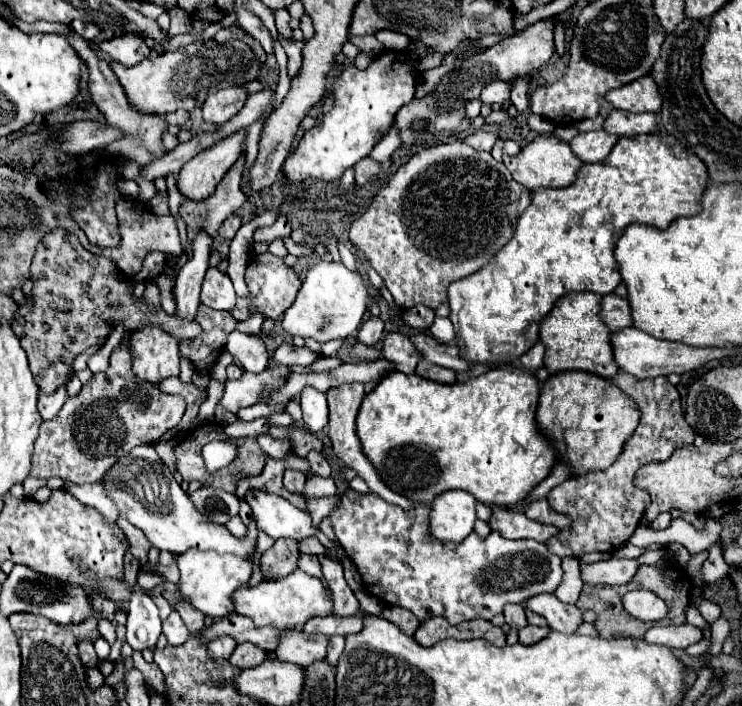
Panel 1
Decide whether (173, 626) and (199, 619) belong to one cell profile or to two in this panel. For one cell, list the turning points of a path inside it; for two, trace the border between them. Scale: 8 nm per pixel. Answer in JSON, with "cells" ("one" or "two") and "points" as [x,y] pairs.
{"cells":"two","points":[[175,609],[181,615],[181,618],[183,619],[183,622],[187,625],[187,628],[189,629],[190,633]]}

